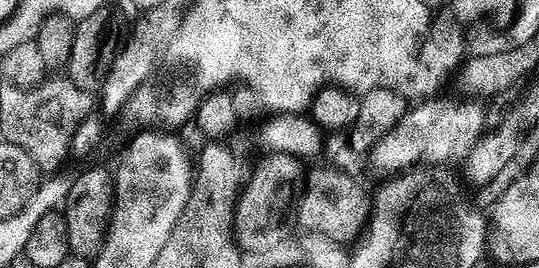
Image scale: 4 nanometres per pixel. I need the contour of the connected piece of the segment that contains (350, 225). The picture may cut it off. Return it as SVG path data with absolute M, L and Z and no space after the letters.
M316 170L305 181L296 202L296 214L297 210L298 222L306 232L319 234L333 242L350 244L365 231L372 217L372 198L354 178L338 170Z

